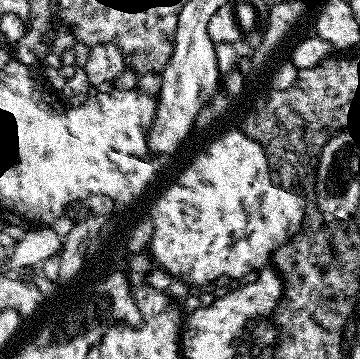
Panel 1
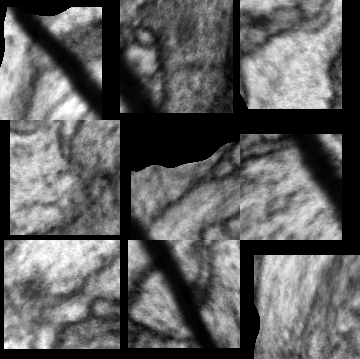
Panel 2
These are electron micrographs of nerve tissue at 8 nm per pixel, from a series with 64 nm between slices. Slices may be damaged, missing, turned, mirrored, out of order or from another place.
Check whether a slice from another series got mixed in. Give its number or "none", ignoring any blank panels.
none

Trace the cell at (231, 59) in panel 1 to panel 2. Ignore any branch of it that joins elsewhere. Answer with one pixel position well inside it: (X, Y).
(218, 239)

